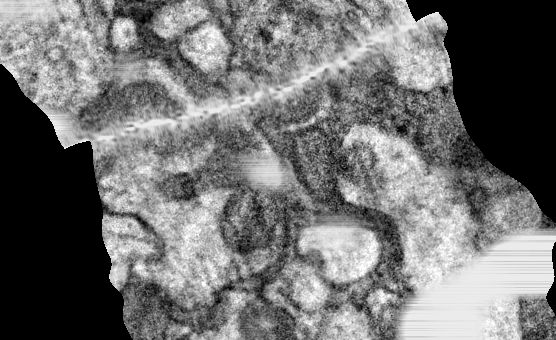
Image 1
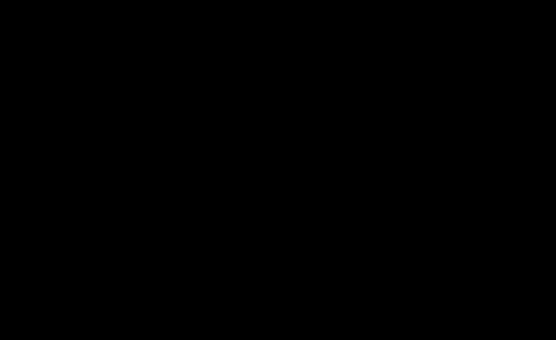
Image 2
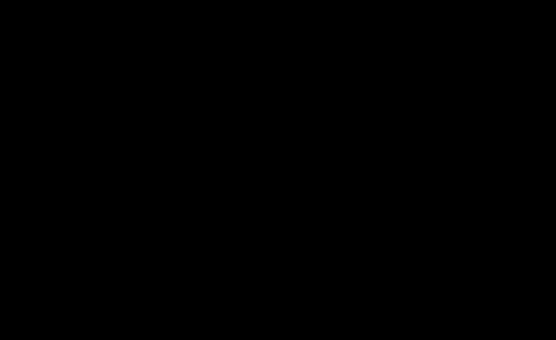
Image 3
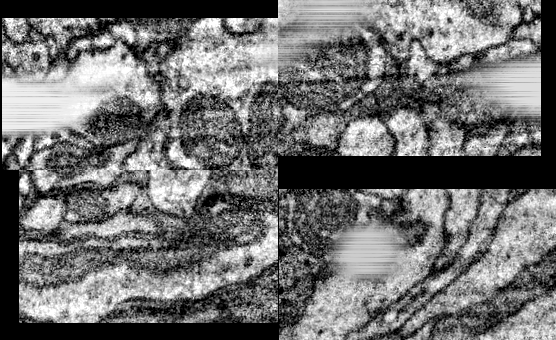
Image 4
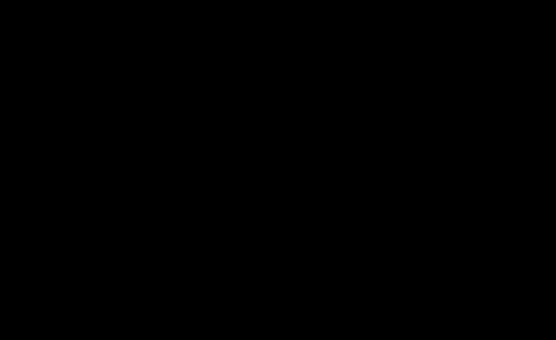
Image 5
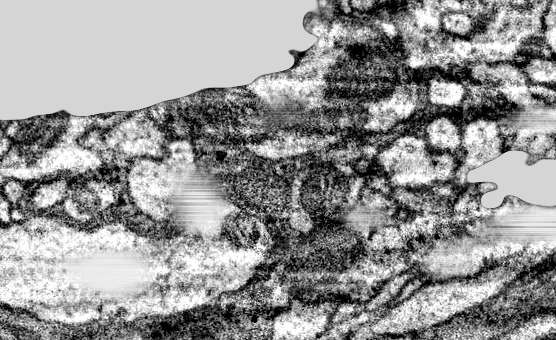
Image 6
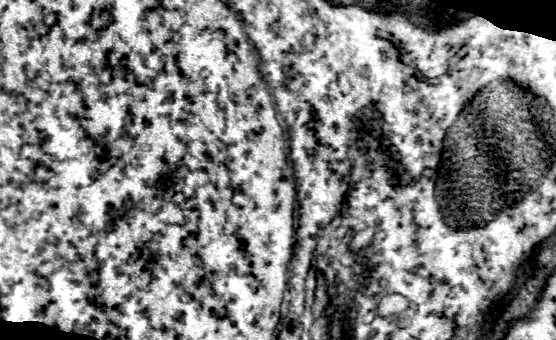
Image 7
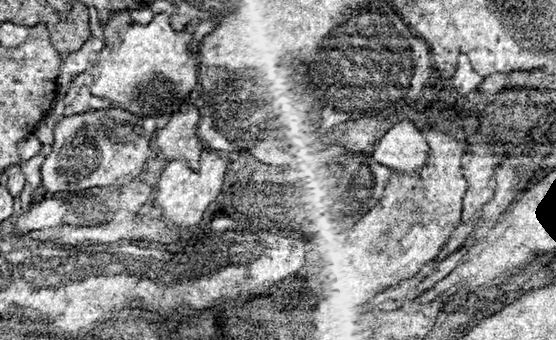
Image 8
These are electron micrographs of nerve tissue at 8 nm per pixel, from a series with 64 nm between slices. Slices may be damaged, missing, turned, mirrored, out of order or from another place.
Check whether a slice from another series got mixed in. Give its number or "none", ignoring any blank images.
7

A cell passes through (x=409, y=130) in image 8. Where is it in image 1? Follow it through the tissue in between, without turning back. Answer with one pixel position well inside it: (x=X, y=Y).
(x=209, y=47)

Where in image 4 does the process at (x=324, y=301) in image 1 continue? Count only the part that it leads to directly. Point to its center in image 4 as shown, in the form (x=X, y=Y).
(x=149, y=166)

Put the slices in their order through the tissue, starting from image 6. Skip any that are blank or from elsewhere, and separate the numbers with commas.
6, 1, 4, 8

